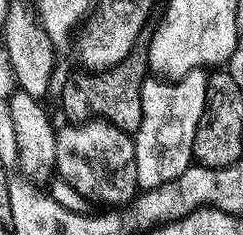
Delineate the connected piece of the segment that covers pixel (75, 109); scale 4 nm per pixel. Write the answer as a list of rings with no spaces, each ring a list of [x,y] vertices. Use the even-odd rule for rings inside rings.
[[[139,42],[124,61],[99,73],[77,72],[62,88],[62,108],[74,122],[92,117],[105,119],[126,133],[134,134],[142,122],[142,86],[148,78],[147,45]]]

